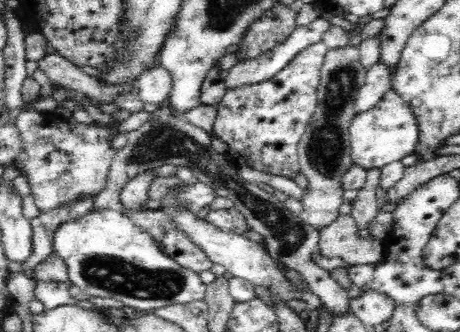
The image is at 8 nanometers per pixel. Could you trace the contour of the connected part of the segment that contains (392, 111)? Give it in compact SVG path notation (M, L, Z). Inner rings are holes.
M394 89L387 90L372 110L352 117L349 126L352 160L366 170L381 169L391 162L402 160L404 156L413 154L418 133L417 118L409 105Z

